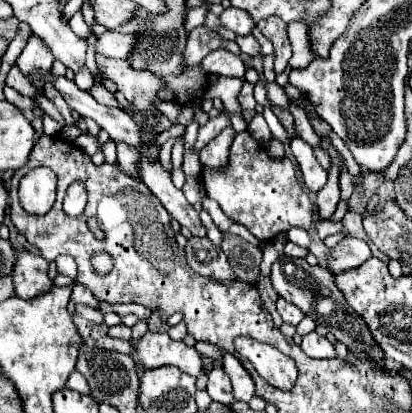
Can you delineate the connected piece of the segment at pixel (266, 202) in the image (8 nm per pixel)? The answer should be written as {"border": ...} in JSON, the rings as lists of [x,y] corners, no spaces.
{"border":[[[247,131],[235,135],[225,169],[215,171],[203,167],[201,181],[205,195],[215,199],[231,221],[245,225],[259,241],[273,241],[291,227],[309,231],[313,225],[313,203],[303,191],[291,159],[271,159]]]}

